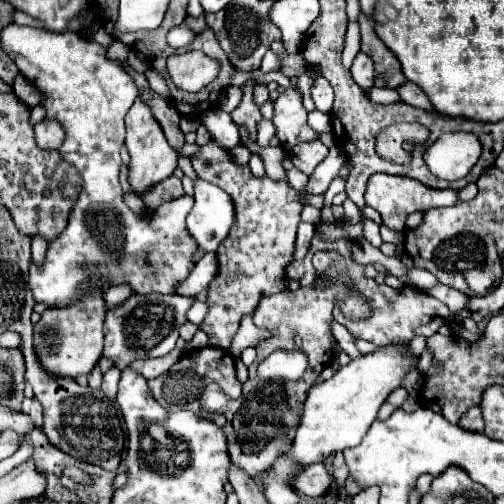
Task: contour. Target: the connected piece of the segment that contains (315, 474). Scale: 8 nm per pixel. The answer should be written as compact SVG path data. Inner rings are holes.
M316 463L312 467L306 467L296 477L296 489L308 497L322 497L322 495L330 493L332 483L334 483L334 479L324 463Z

